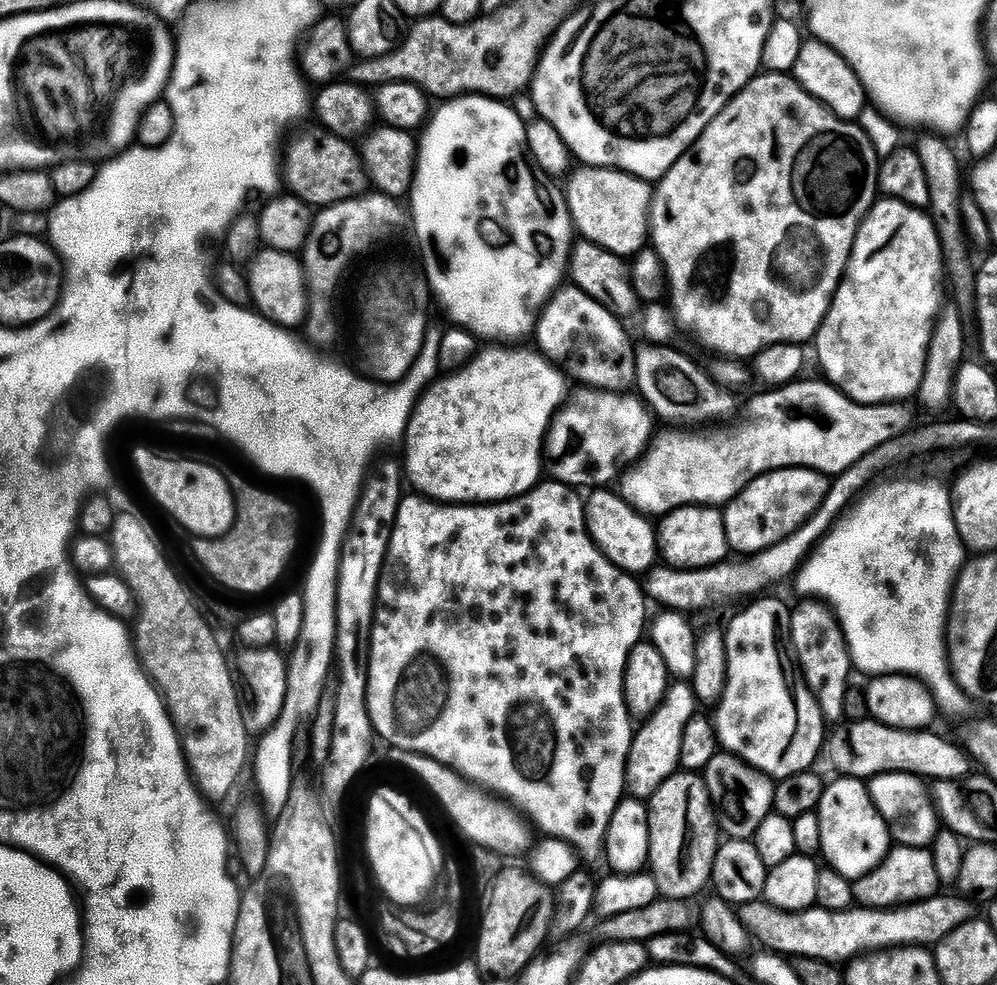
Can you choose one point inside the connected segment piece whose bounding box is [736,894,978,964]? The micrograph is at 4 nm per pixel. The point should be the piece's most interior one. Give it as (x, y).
(829, 936)

